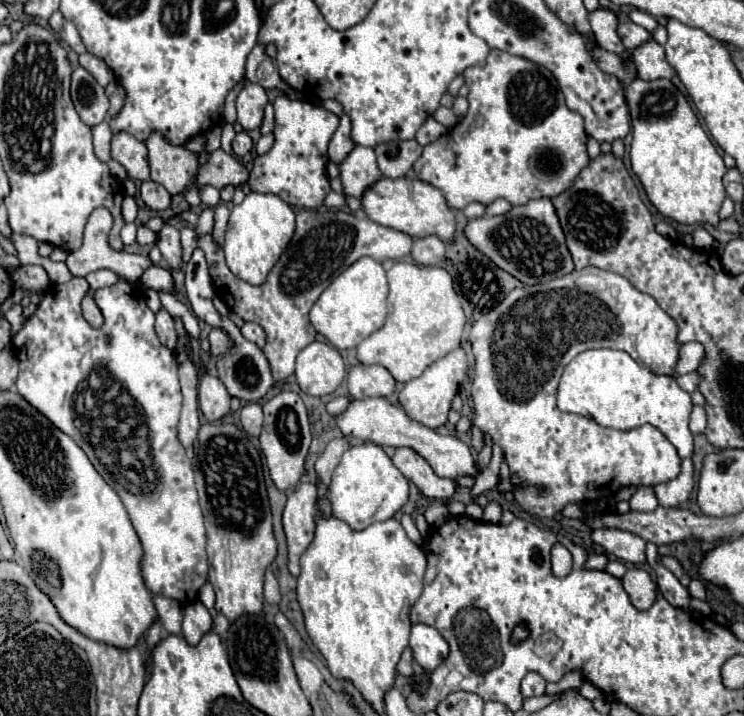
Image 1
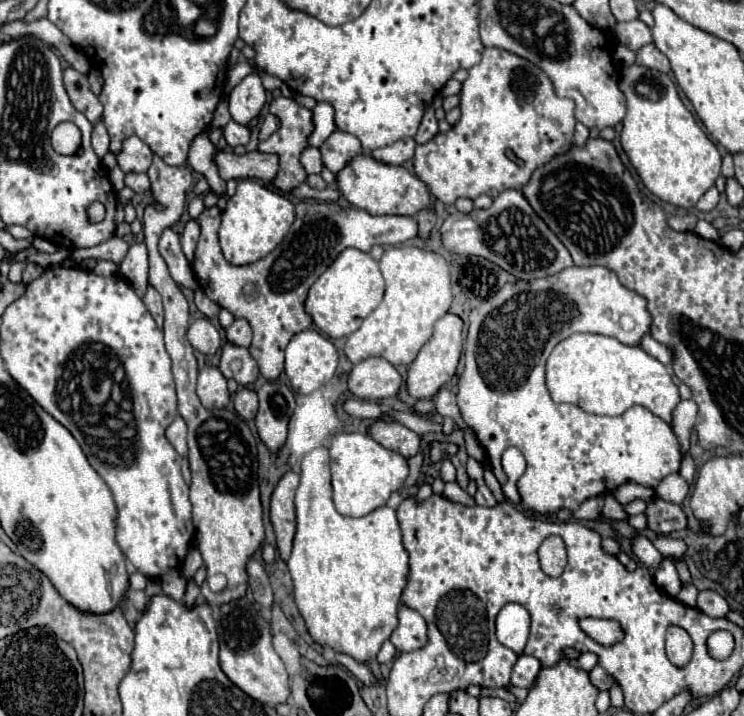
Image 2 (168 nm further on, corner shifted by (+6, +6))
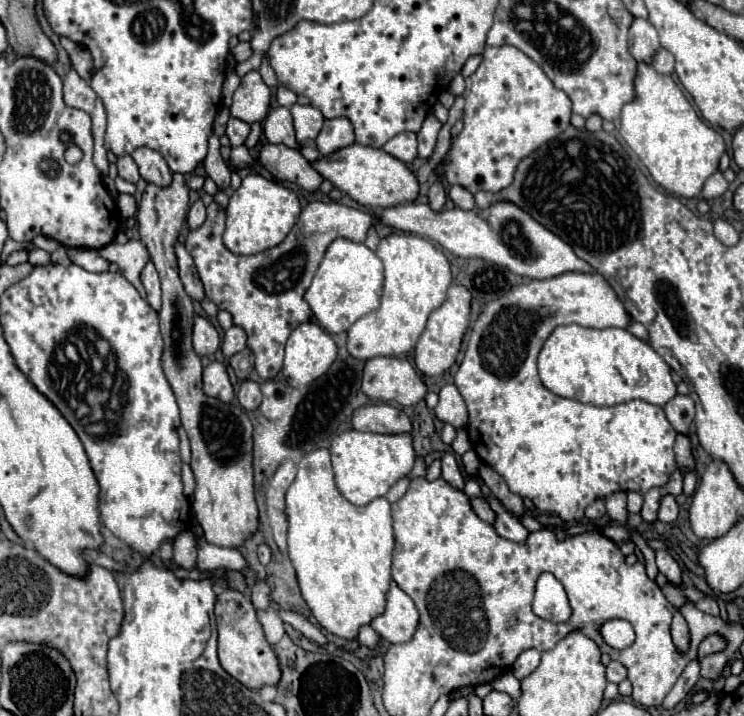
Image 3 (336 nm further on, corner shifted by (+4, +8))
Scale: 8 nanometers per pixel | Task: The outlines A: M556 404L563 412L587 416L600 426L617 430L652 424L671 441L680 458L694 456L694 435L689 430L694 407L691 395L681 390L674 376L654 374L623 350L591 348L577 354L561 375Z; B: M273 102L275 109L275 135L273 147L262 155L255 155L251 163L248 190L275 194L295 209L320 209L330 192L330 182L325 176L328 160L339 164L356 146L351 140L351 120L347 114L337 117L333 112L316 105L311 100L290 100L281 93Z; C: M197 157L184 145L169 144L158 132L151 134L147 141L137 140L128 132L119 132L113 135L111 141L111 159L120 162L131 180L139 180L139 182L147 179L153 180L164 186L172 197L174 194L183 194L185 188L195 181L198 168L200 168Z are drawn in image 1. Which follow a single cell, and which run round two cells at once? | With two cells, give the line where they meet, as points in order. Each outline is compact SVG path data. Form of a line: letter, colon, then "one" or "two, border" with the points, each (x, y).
A: one
B: two, border (338, 117), (336, 128), (326, 147), (328, 159)
C: two, border (145, 141), (147, 160), (150, 178)

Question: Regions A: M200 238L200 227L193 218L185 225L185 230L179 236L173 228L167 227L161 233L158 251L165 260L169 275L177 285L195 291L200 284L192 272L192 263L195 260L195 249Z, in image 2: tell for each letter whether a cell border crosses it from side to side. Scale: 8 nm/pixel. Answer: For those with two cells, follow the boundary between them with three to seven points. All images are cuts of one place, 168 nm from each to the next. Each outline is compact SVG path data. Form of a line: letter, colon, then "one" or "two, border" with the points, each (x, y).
A: two, border (180, 236), (180, 247), (190, 264)

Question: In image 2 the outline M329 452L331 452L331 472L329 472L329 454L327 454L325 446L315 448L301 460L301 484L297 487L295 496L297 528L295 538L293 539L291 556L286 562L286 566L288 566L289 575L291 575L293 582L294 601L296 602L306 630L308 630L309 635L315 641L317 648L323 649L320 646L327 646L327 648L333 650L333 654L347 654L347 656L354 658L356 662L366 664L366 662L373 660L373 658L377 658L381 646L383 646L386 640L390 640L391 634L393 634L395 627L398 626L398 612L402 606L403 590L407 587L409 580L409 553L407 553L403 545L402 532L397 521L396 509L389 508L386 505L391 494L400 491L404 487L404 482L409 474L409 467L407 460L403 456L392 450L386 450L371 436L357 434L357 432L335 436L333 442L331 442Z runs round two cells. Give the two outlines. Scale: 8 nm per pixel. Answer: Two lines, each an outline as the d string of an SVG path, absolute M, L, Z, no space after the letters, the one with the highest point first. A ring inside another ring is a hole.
M339 434L331 442L332 499L339 514L349 517L367 516L386 506L391 494L404 487L409 474L407 460L392 450L386 450L371 436Z
M325 446L315 448L301 460L300 474L301 484L295 496L297 528L291 556L286 562L293 582L294 601L317 648L327 646L333 654L347 654L356 662L366 664L377 658L381 646L390 640L398 626L403 590L409 580L409 553L403 545L396 509L381 506L359 518L339 514L332 499L329 454Z

